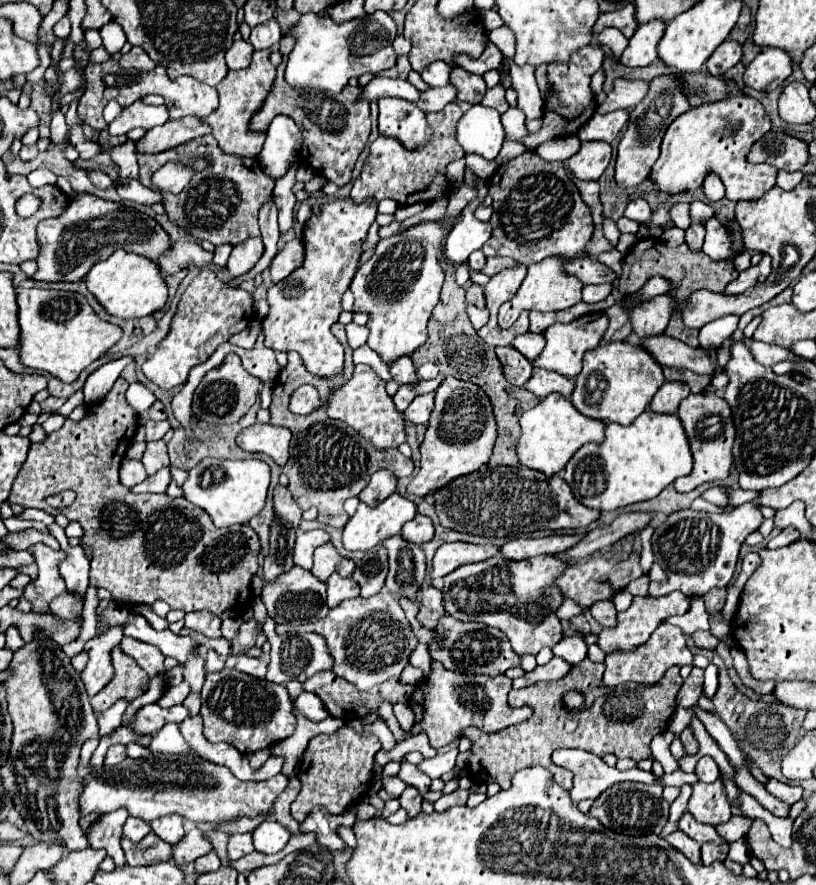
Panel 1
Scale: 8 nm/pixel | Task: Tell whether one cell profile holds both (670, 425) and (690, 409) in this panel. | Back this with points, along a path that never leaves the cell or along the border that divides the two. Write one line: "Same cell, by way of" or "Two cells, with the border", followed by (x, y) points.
Two cells, with the border (674, 483), (680, 477), (688, 476), (692, 472), (694, 464), (691, 445), (677, 413)

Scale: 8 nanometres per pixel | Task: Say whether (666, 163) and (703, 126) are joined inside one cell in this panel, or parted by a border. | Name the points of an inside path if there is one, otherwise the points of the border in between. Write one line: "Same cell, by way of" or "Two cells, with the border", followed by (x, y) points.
Same cell, by way of (686, 151)

